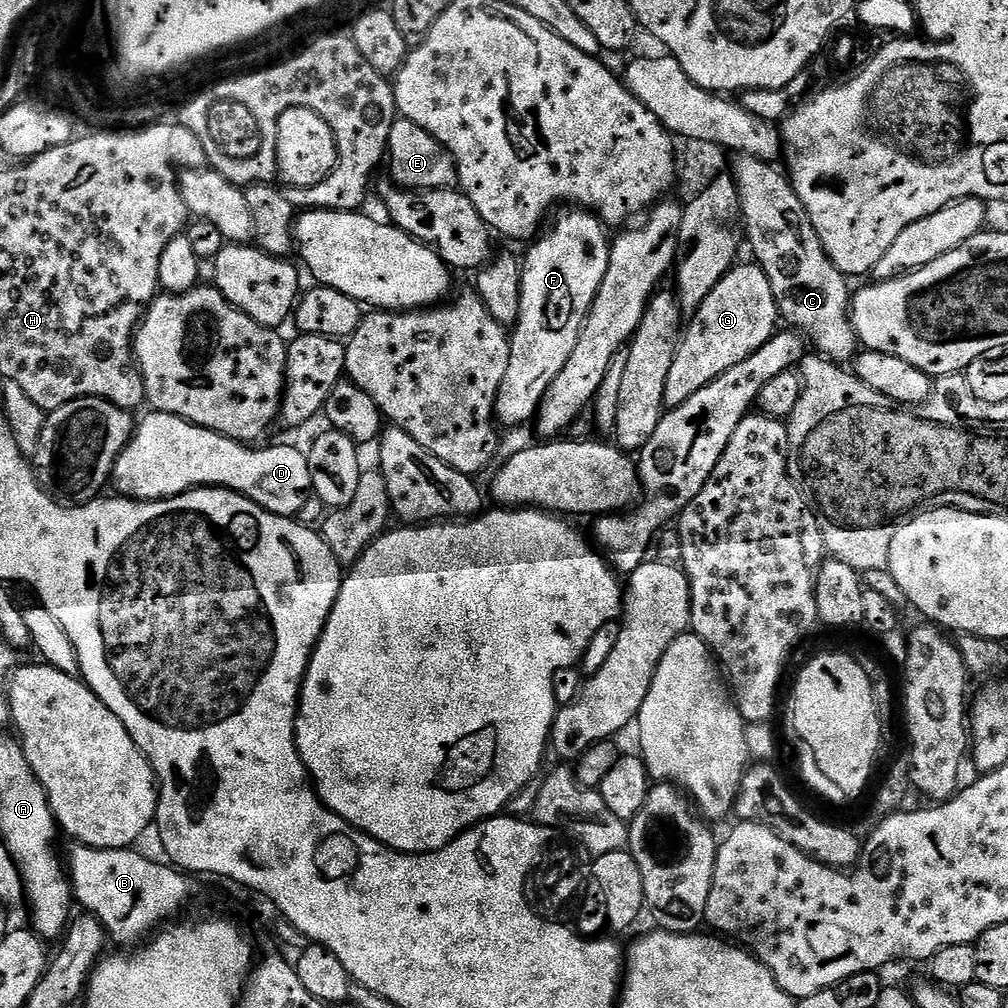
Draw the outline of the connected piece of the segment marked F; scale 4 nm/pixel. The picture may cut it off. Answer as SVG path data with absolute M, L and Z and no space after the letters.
M587 210L565 212L568 213L548 233L545 231L522 259L520 317L514 325L516 333L513 331L510 336L512 352L508 356L508 369L500 392L496 395L494 413L495 419L508 428L516 428L527 420L529 423L535 417L546 390L552 385L554 378L558 378L570 354L574 352L574 346L580 341L580 329L588 319L588 312L598 294L602 278L606 278L606 266L610 262L610 236L604 233L607 232L605 225L601 224L599 216Z

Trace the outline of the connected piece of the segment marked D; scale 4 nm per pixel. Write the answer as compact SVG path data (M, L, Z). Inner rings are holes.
M152 410L152 411L149 411L149 413L150 413L149 416L146 417L145 420L141 422L141 424L139 421L139 423L135 425L135 428L132 434L132 439L129 440L127 446L124 447L123 450L121 450L120 457L118 457L116 460L116 467L112 469L111 479L114 481L114 484L116 480L116 488L118 491L120 491L117 493L119 493L121 497L131 498L133 500L165 500L166 498L170 498L171 496L177 496L178 494L182 494L183 492L189 492L189 490L192 488L207 488L209 486L213 488L229 488L229 490L232 492L238 492L240 493L241 496L247 496L248 499L254 501L255 504L265 508L267 512L272 512L273 514L275 514L275 516L287 516L289 518L295 517L297 514L300 514L296 512L300 512L303 510L304 503L307 502L308 496L310 500L310 493L312 492L312 479L310 478L310 466L308 465L308 458L307 458L307 455L305 455L303 451L299 452L298 449L291 448L291 446L288 444L276 444L273 446L273 448L256 448L260 446L249 446L247 443L244 443L238 440L232 440L229 436L223 436L221 432L215 432L214 430L210 430L209 428L203 428L202 426L198 426L197 424L191 424L190 421L182 419L181 416L175 416L174 414L170 414L169 412L158 412L158 411Z

